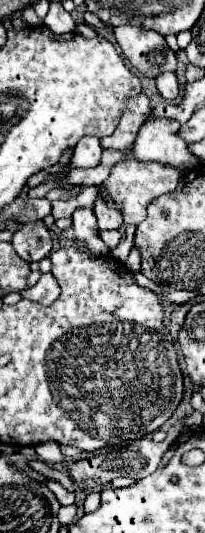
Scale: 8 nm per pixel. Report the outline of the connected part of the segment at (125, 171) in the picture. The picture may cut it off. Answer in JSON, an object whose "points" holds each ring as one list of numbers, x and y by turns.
{"points":[[129,156,125,160,121,160,121,164,115,164,111,168,111,174,99,186,99,192,113,208,123,212,125,224,139,226,147,216,147,204,161,194,173,192,179,184,181,176,183,176,183,168,169,168,169,166,153,164,153,162,141,162,141,160,135,160,133,156]]}

